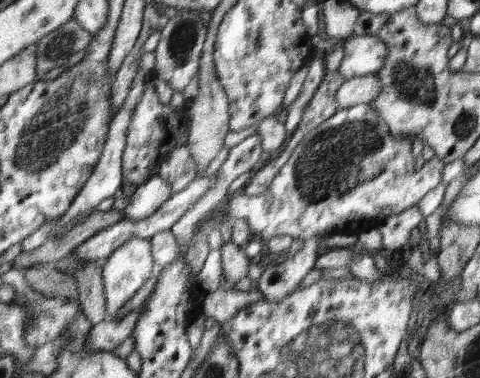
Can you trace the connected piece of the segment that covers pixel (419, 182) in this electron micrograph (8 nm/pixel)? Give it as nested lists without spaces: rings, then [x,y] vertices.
[[[367,103],[336,110],[336,113],[307,133],[288,161],[282,165],[276,177],[264,193],[246,196],[244,192],[238,197],[226,195],[218,207],[206,215],[198,229],[208,221],[222,219],[220,226],[228,222],[234,225],[240,219],[244,221],[257,239],[264,243],[276,236],[290,236],[293,239],[317,238],[318,235],[332,237],[336,235],[356,235],[385,226],[386,220],[396,213],[417,206],[420,199],[441,183],[446,163],[433,157],[422,169],[414,169],[412,157],[412,139],[393,136],[388,124],[379,118],[377,111]]]

